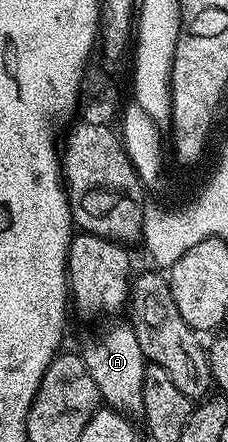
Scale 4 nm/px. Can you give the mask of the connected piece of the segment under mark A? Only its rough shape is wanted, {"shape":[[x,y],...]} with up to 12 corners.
{"shape":[[131,323],[82,349],[101,401],[143,413],[146,361]]}

